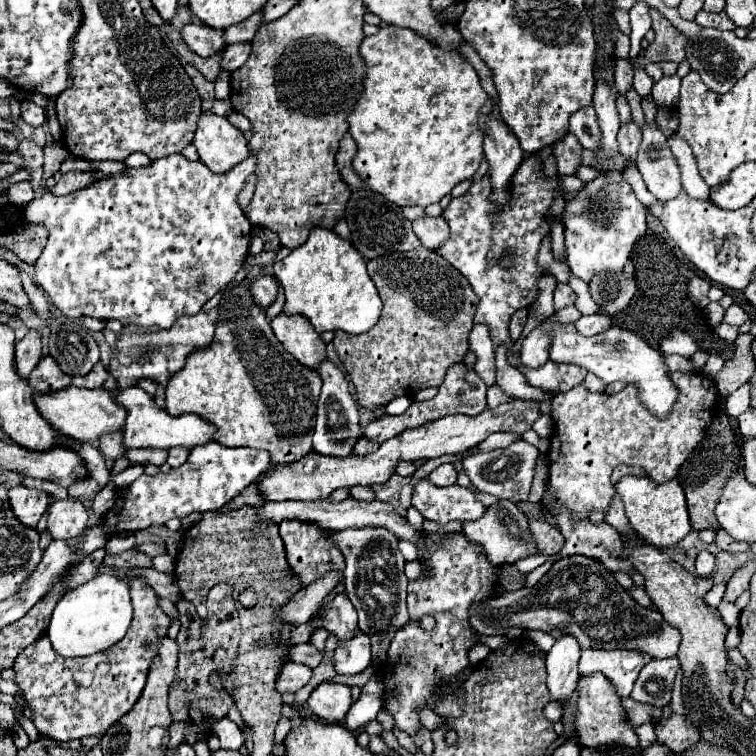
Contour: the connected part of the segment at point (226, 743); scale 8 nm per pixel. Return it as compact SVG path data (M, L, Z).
M223 718L223 720L215 722L213 724L213 734L219 736L221 748L225 748L225 750L239 752L239 748L243 746L243 732L229 718Z

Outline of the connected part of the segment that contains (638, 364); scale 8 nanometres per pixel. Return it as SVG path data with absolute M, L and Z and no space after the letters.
M551 316L539 320L537 328L545 330L549 340L551 340L551 344L549 344L549 358L553 362L581 366L581 368L593 372L605 384L625 382L625 384L635 386L641 404L655 418L665 418L669 414L669 410L673 408L675 398L679 398L677 386L673 384L673 380L669 376L669 366L665 364L661 352L651 348L641 336L637 336L631 330L623 330L623 328L615 328L613 326L613 328L609 328L603 334L587 338L587 336L577 334L573 324L553 322Z

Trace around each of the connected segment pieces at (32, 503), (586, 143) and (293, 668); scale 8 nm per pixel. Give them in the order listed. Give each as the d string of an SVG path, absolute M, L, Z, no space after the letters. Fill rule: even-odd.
M23 484L9 488L9 502L15 512L15 516L29 528L35 528L41 520L43 512L49 506L49 494L43 490L27 488Z
M593 106L577 110L571 120L569 120L569 132L577 136L579 144L587 150L595 150L599 144L599 126L597 126L597 116Z
M287 662L287 666L283 666L279 680L277 680L277 690L281 694L285 692L297 692L301 690L313 676L313 670L309 666L303 666L299 662Z

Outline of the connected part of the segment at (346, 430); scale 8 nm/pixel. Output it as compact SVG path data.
M329 358L319 362L317 372L323 378L323 390L321 390L319 404L317 404L317 424L315 424L315 434L313 434L313 448L325 456L349 456L357 438L361 436L357 402L349 394L343 372L333 362L329 362Z

